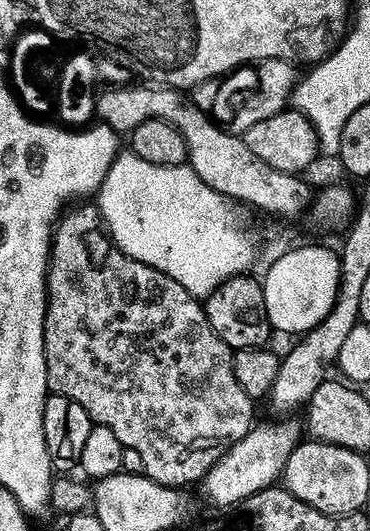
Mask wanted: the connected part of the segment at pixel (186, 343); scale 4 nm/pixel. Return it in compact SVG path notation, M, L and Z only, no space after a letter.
M90 206L90 208L78 208L75 212L67 211L61 217L60 223L57 225L56 231L52 236L52 247L50 249L50 266L46 274L46 321L44 322L44 354L46 355L46 386L53 395L67 396L76 402L80 402L80 406L84 406L84 410L88 410L91 420L100 426L108 426L108 430L112 430L112 434L116 434L116 438L120 438L123 448L131 448L136 450L136 454L140 454L140 462L142 463L142 472L149 476L150 479L157 482L157 484L164 484L167 488L178 488L182 484L190 484L201 481L202 477L212 467L215 462L222 457L228 449L236 442L240 442L240 438L244 438L250 433L250 429L256 423L254 417L254 408L256 408L255 401L251 400L250 395L244 390L244 386L240 386L240 382L236 380L236 370L234 369L234 352L223 342L216 334L216 330L212 330L212 326L206 317L205 307L200 303L199 297L194 296L188 290L184 290L184 286L180 286L180 282L176 282L172 278L168 278L168 274L164 274L160 270L156 270L152 266L148 266L139 260L133 260L131 256L125 256L122 251L118 249L118 245L110 239L109 235L100 227L100 213L97 207Z

